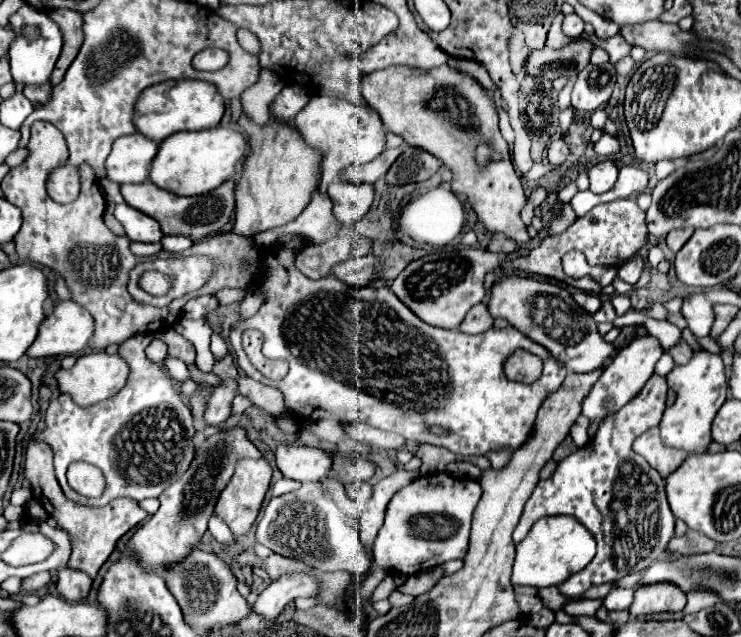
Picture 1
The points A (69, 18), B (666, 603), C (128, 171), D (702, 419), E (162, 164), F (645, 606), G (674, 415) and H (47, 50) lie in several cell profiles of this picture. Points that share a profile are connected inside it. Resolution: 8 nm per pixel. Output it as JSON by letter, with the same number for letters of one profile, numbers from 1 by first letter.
{"A":1,"B":2,"C":3,"D":4,"E":5,"F":2,"G":4,"H":6}

